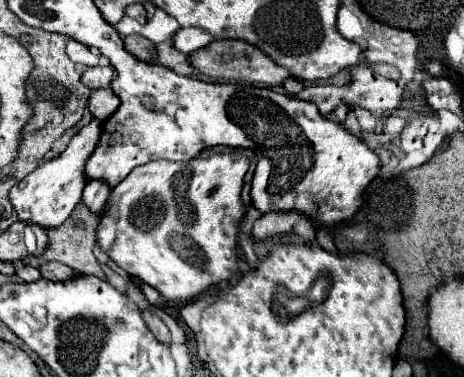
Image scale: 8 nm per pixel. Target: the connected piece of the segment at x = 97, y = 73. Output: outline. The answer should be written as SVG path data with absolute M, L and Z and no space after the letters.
M98 65L98 67L90 67L84 71L82 75L82 83L88 87L88 89L102 89L102 87L108 87L110 81L114 79L114 67L110 65Z

